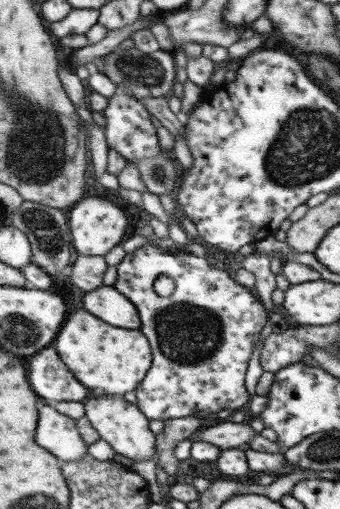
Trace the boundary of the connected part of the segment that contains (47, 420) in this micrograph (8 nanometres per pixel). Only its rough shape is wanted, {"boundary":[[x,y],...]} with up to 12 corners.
{"boundary":[[41,409],[37,441],[63,459],[81,461],[88,445],[78,420]]}

